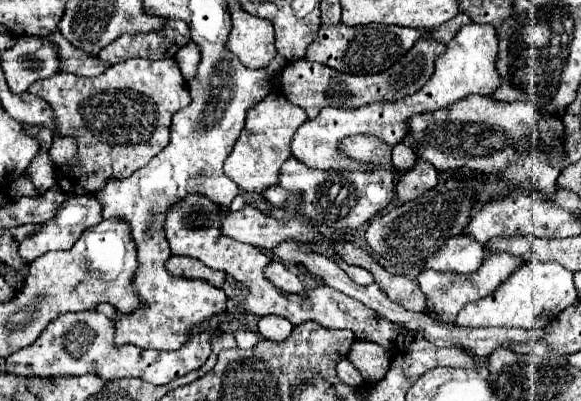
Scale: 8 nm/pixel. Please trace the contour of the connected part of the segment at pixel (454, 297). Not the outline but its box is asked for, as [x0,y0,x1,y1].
[418,254,522,322]

